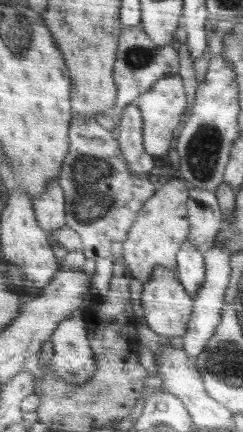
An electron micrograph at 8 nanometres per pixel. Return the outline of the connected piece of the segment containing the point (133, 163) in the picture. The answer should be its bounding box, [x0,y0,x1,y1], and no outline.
[119,102,156,176]

